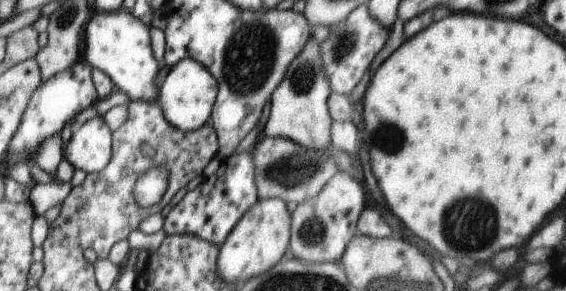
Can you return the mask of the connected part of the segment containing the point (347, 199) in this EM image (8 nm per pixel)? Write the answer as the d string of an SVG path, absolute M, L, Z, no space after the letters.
M337 172L325 182L316 197L297 205L293 214L290 249L293 256L306 262L320 264L339 261L346 245L356 237L356 220L364 212L366 194L364 183L346 172Z

